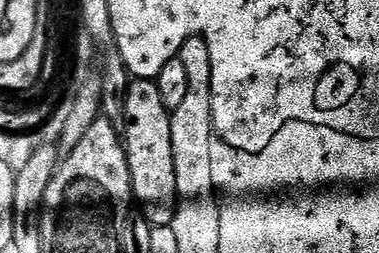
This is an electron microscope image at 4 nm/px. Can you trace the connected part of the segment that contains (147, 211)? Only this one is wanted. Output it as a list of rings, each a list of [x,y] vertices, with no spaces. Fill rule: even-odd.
[[[139,78],[131,81],[126,90],[124,112],[124,145],[130,169],[130,183],[134,189],[133,201],[140,205],[140,212],[151,226],[169,226],[180,201],[176,184],[176,164],[172,156],[171,111],[164,108],[157,81]]]

